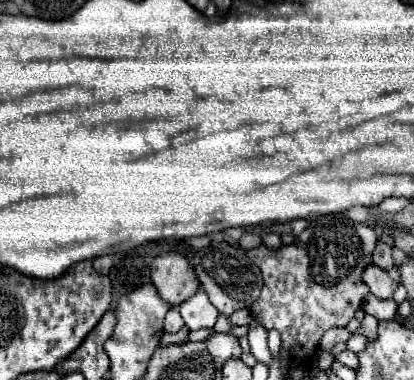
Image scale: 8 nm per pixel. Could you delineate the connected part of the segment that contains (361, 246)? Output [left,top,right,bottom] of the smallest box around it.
[247,214,377,360]

